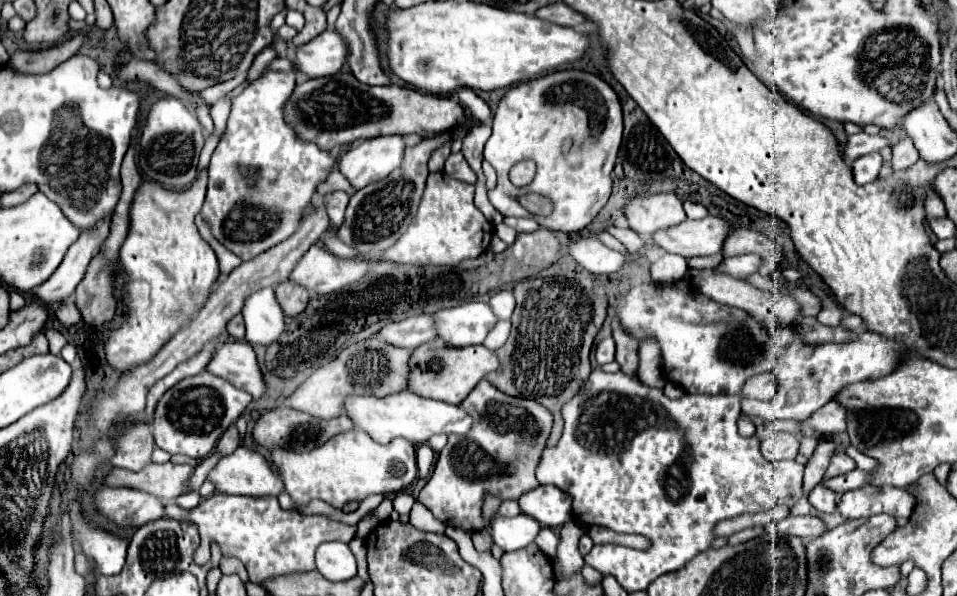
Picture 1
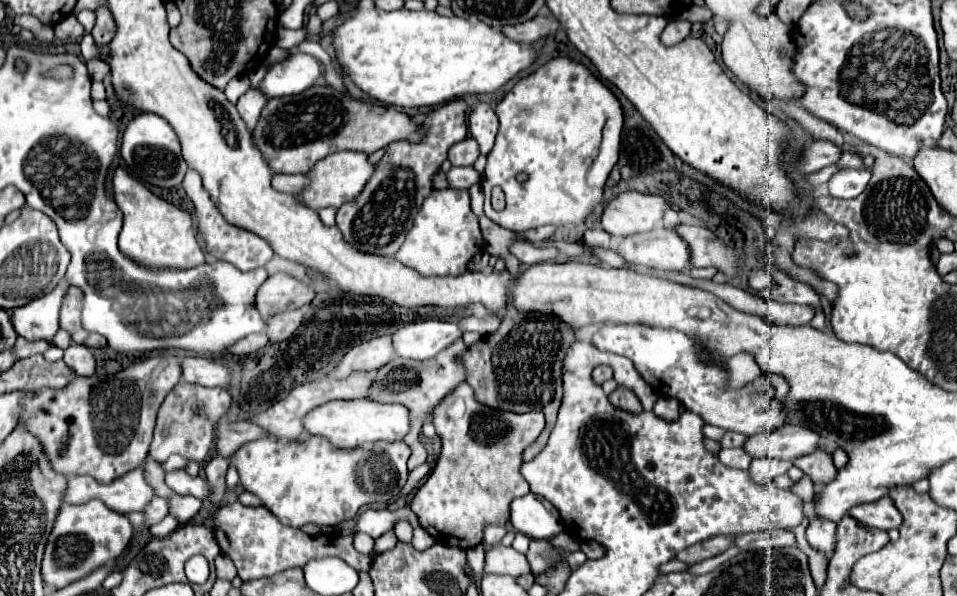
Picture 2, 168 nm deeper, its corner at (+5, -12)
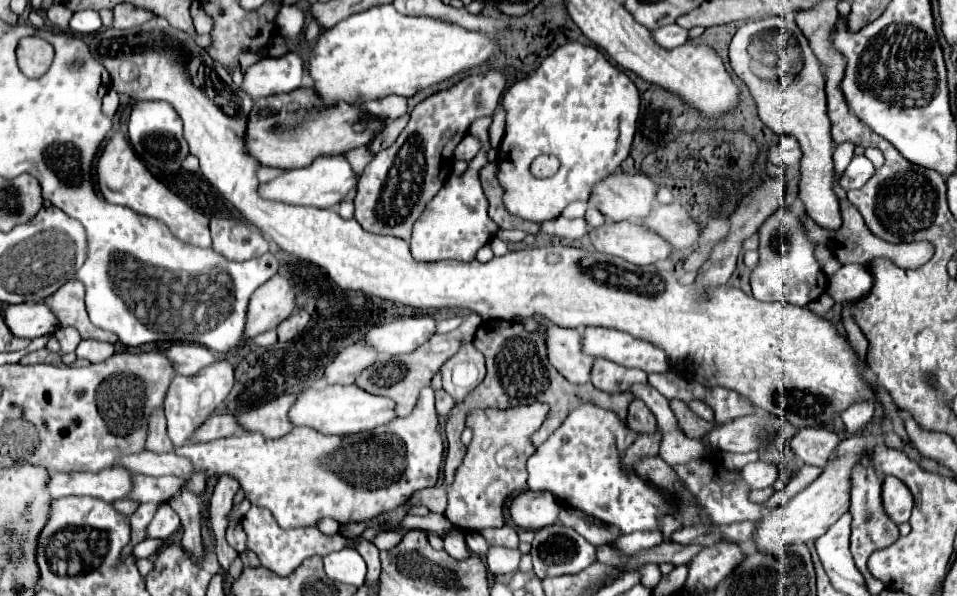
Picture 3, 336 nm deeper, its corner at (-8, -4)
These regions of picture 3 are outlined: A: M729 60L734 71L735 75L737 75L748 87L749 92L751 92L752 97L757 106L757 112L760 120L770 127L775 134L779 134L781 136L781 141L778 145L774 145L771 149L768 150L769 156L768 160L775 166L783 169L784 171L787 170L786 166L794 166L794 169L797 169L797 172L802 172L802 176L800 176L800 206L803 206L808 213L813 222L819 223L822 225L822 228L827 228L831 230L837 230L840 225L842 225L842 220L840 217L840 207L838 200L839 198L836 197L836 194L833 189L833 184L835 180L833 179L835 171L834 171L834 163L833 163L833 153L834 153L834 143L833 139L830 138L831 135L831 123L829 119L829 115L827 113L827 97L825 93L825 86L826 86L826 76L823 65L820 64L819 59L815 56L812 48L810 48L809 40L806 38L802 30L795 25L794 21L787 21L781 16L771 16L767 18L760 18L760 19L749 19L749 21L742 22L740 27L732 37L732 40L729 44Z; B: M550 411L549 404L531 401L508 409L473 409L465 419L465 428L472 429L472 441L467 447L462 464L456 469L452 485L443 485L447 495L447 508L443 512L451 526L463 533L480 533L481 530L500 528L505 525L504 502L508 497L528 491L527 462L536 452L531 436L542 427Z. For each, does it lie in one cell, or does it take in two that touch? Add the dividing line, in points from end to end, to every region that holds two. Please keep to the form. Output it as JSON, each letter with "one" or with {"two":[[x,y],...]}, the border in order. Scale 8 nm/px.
{"A":{"two":[[781,137],[792,135],[801,147],[802,157],[797,169]]},"B":"one"}

